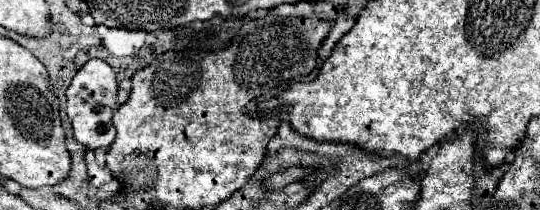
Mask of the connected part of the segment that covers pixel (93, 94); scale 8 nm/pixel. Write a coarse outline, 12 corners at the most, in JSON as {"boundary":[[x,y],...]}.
{"boundary":[[89,60],[67,88],[75,140],[109,148],[115,72]]}

